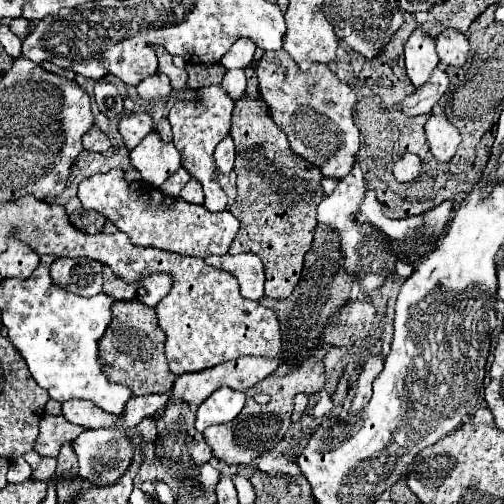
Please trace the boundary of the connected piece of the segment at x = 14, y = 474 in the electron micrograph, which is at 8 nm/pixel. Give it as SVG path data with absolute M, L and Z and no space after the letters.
M17 457L11 461L9 465L9 473L7 473L7 481L9 483L23 483L23 479L31 477L31 467L23 457Z

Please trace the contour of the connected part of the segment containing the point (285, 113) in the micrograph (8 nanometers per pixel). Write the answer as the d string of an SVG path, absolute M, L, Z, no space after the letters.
M283 49L267 51L261 59L261 63L257 63L255 71L259 77L261 97L269 105L273 121L287 133L291 149L299 157L305 157L307 161L317 165L325 177L337 179L339 175L349 173L349 167L351 167L353 157L357 155L359 143L361 143L359 141L359 129L353 123L353 105L357 101L353 89L347 83L339 81L337 75L325 63L313 63L307 71L301 71L299 65Z

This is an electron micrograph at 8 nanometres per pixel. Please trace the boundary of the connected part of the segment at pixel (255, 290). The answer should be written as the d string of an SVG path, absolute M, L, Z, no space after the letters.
M239 253L239 255L209 255L205 259L207 265L229 271L239 279L241 295L253 301L259 301L263 297L263 263L253 253Z

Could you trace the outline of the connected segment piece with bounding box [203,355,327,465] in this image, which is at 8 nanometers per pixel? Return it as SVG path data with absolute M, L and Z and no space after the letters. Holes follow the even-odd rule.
M313 355L303 359L301 363L295 365L295 369L291 369L287 375L279 377L279 375L269 375L267 379L263 379L261 383L257 383L257 387L249 387L245 391L247 395L247 403L243 407L243 411L229 423L221 423L221 425L211 425L203 431L209 447L213 449L213 455L219 457L221 461L225 461L227 465L249 465L253 459L257 459L263 451L273 449L287 433L289 425L291 425L291 411L293 411L293 397L297 393L305 393L305 395L315 395L319 391L323 391L327 379L325 379L325 365L323 359L315 359ZM255 393L269 393L271 401L267 405L259 405L253 401Z

